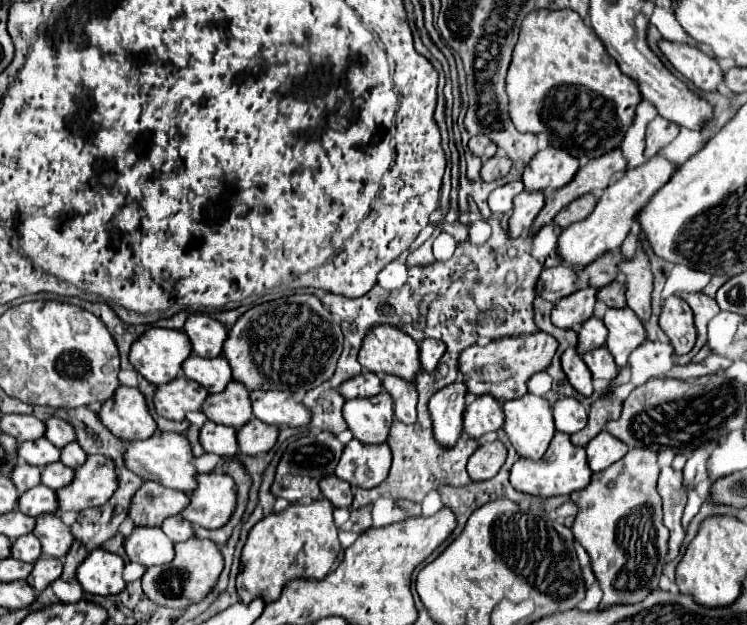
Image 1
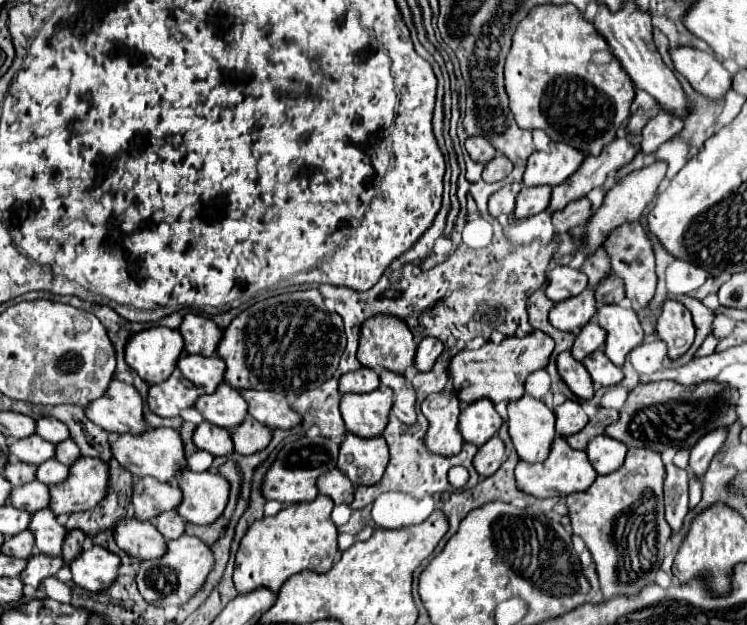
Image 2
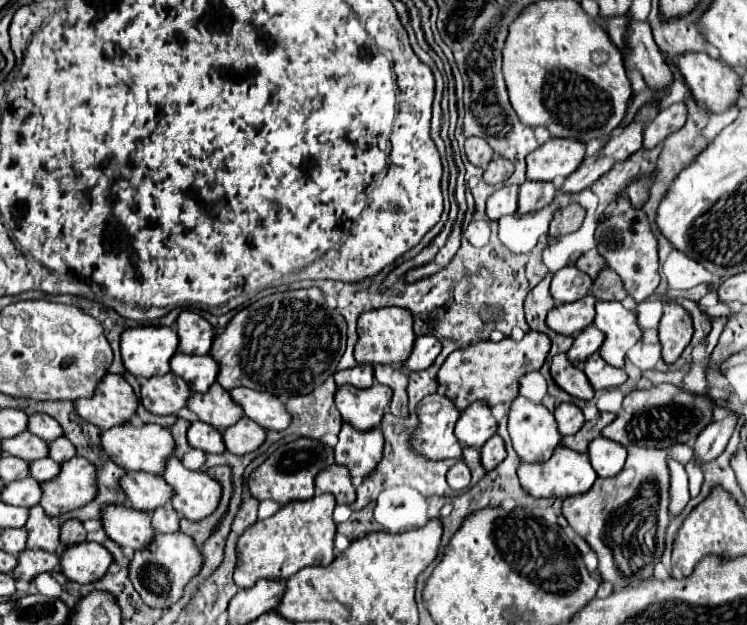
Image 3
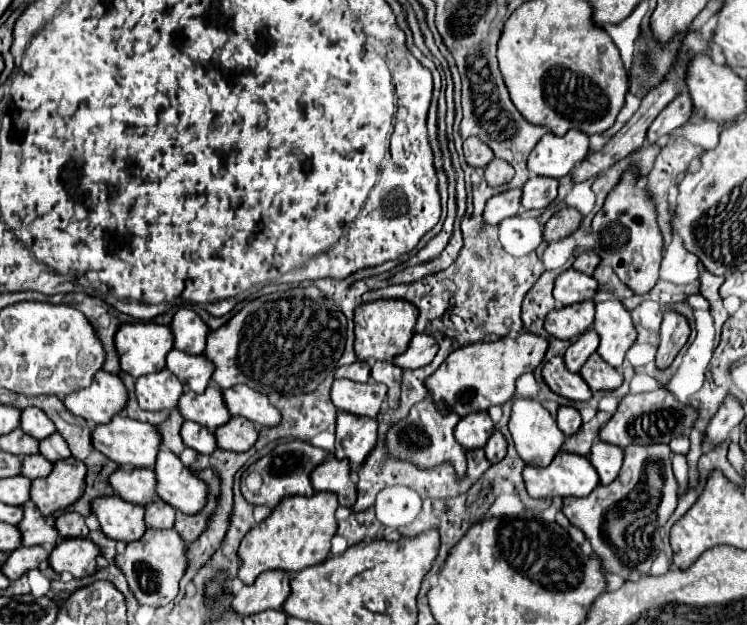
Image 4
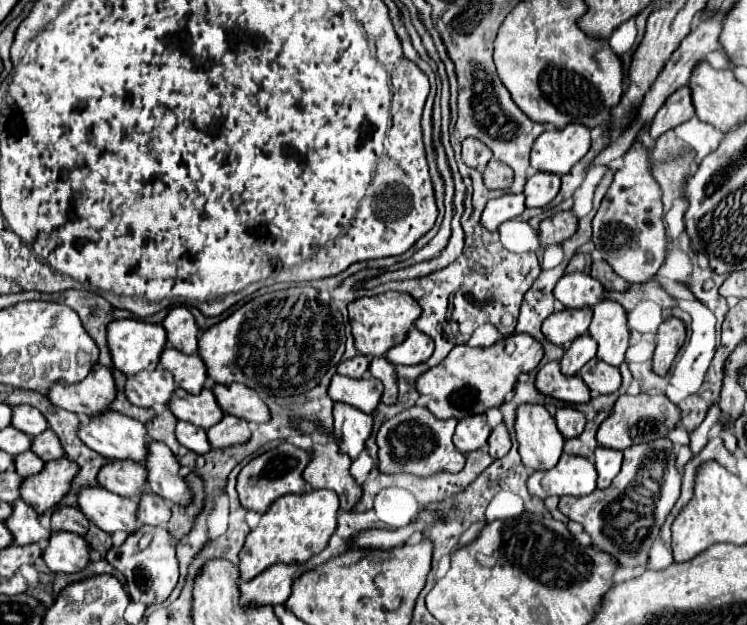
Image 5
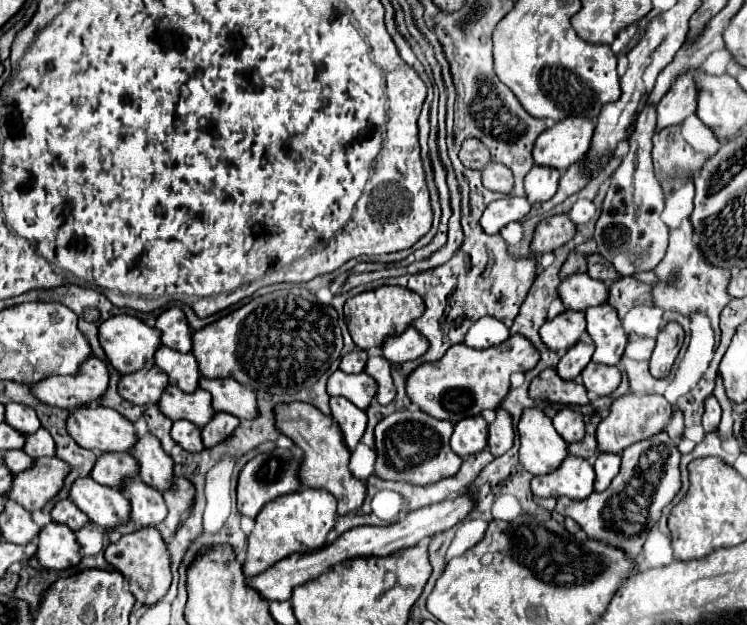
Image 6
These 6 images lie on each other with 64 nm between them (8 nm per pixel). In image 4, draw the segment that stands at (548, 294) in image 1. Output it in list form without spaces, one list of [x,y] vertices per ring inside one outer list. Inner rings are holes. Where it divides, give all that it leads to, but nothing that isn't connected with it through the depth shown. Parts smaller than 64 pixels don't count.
[[[568,268],[554,282],[554,298],[564,306],[578,304],[584,300],[592,300],[596,296],[596,286],[598,284],[592,276]]]

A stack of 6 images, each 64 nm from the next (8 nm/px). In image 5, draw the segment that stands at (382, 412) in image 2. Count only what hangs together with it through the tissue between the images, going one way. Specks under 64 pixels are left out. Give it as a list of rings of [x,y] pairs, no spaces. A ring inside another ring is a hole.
[[[334,374],[328,394],[334,402],[344,402],[366,414],[372,414],[382,398],[382,382],[370,376],[362,380],[354,380],[354,378]]]

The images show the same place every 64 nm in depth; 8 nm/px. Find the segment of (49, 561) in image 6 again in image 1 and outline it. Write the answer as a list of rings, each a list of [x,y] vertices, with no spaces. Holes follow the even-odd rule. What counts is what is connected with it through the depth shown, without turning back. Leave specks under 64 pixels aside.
[[[98,548],[92,554],[88,554],[86,560],[80,564],[76,580],[88,594],[112,596],[120,594],[126,588],[122,570],[124,570],[124,560],[118,554]]]

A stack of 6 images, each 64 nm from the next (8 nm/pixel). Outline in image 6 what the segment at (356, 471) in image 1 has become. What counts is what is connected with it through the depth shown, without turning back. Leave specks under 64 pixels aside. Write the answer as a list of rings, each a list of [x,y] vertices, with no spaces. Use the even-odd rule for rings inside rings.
[[[340,396],[330,398],[330,408],[332,408],[332,418],[340,426],[346,448],[354,450],[356,444],[360,442],[364,430],[366,430],[366,424],[368,424],[366,412],[356,408],[350,400],[340,398]]]

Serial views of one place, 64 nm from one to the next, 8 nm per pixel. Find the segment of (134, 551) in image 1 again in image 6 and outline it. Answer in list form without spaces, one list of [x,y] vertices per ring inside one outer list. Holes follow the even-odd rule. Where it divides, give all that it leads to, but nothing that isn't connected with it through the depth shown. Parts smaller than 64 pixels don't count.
[[[92,478],[76,480],[70,488],[70,498],[90,518],[90,522],[104,530],[130,522],[130,500],[126,494],[102,486]]]

